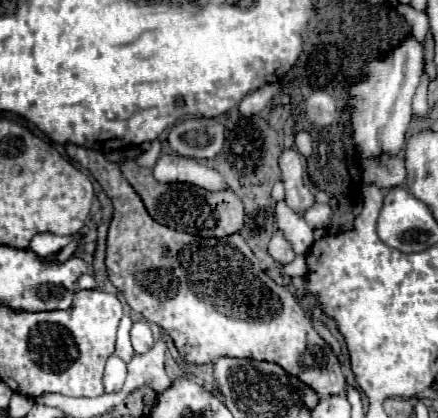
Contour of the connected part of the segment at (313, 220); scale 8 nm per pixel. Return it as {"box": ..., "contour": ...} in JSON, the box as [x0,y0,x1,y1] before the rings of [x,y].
{"box":[305,204,331,228],"contour":[[[319,204],[313,210],[309,210],[305,214],[305,222],[311,228],[319,228],[319,226],[329,226],[331,224],[331,208],[327,204]]]}

